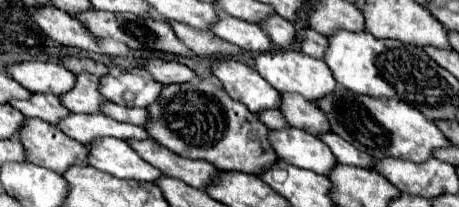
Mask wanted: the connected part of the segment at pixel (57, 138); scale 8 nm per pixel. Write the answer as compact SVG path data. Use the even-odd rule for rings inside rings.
M30 120L26 122L26 128L22 128L24 134L20 142L26 148L28 162L34 162L36 166L54 170L58 174L64 174L70 166L88 166L90 148L78 140L72 140L66 136L60 128L54 128L52 124L46 124L46 120Z

